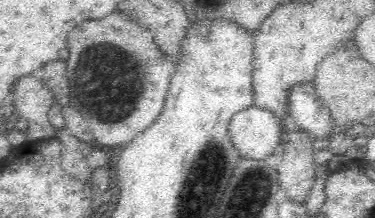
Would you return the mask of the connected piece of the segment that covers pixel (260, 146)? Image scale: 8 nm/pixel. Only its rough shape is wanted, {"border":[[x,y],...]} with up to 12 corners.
{"border":[[252,106],[232,118],[230,138],[242,158],[280,149],[280,120]]}

